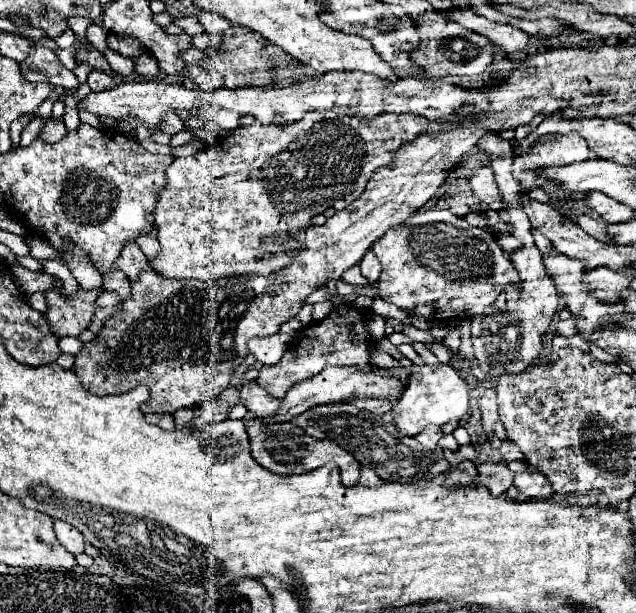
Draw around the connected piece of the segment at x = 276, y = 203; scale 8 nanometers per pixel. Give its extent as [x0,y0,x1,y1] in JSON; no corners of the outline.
[151,111,463,281]

